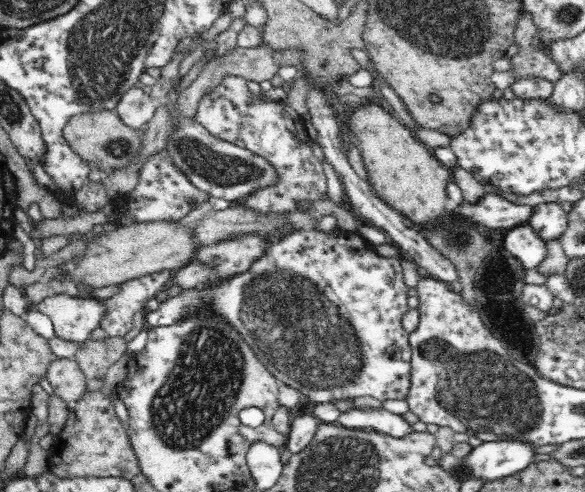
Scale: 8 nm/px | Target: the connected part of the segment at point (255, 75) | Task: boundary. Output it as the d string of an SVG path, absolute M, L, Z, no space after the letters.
M263 44L251 49L243 49L237 46L232 52L217 56L205 63L201 73L196 77L196 80L186 91L183 91L182 95L177 99L177 107L179 107L181 115L185 115L185 117L195 117L200 99L204 98L204 95L207 95L214 87L217 87L226 75L236 75L246 81L254 81L260 84L265 80L272 79L272 77L277 74L280 65L295 65L298 67L300 63L301 53L299 53L299 51L277 53L276 51L271 51L268 46Z

